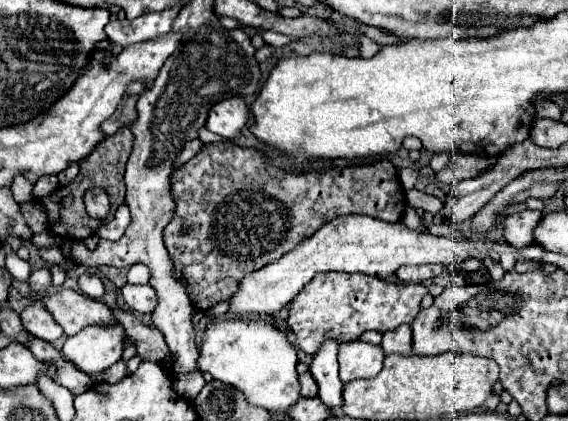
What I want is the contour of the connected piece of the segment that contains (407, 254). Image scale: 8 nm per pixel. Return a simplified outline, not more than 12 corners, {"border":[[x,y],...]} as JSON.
{"border":[[346,214],[246,274],[232,314],[274,314],[320,272],[454,264],[450,236]]}

